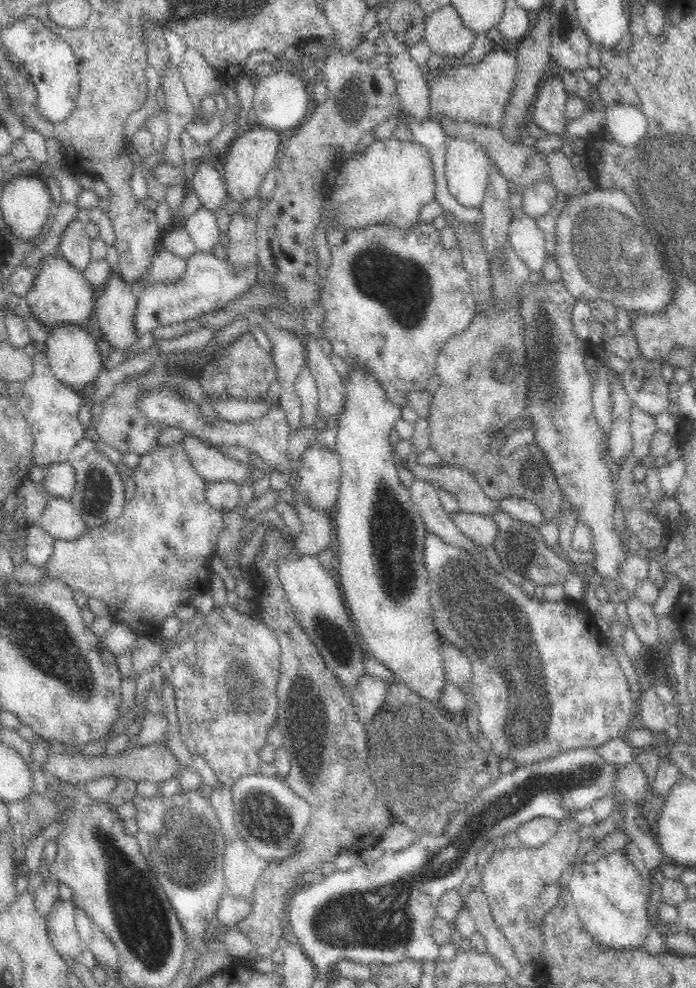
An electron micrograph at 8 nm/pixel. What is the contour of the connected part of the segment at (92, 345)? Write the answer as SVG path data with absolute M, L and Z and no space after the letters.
M72 323L48 327L44 325L44 328L47 331L47 342L43 353L52 374L66 386L81 392L88 382L95 380L103 364L95 338L87 332L86 328Z

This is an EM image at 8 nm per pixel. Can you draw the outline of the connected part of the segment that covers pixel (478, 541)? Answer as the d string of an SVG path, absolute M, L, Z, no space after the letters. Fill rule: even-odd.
M459 513L451 515L453 523L477 546L494 546L498 527L492 515Z

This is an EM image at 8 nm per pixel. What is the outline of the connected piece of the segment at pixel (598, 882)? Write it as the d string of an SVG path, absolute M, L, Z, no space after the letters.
M624 850L605 854L593 863L575 865L566 883L577 915L586 932L604 948L640 948L652 932L648 913L649 883L641 876L636 865Z

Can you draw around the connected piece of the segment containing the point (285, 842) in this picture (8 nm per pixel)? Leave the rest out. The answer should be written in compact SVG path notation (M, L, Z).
M261 773L244 776L234 784L231 790L234 807L234 821L241 839L260 858L269 863L285 861L289 859L297 849L299 842L308 828L311 820L310 806L292 791L281 778L268 778Z

